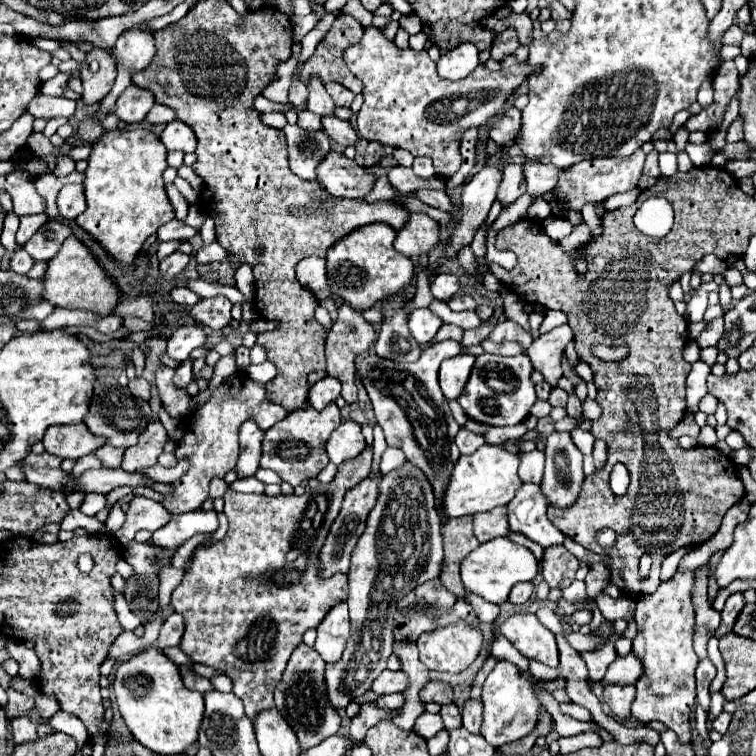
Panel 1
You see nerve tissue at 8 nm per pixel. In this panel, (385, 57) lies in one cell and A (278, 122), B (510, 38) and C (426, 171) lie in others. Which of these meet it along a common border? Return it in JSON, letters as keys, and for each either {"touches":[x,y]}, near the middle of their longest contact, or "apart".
{"A":"apart","B":{"touches":[506,55]},"C":{"touches":[431,161]}}

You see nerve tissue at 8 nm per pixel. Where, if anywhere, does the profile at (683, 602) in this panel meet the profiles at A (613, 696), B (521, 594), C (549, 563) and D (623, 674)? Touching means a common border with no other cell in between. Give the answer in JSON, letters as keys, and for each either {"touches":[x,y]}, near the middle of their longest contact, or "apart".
{"A":{"touches":[633,700]},"B":"apart","C":"apart","D":{"touches":[642,666]}}

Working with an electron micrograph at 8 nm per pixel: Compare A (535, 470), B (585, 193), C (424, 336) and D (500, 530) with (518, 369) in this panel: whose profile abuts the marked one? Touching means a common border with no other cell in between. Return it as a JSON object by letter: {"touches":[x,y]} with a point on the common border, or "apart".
{"A":"apart","B":"apart","C":"apart","D":"apart"}

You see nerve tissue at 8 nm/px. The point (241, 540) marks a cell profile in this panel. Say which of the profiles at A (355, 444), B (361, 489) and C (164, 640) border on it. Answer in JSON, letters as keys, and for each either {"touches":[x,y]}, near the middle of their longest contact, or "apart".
{"A":{"touches":[354,457]},"B":{"touches":[330,529]},"C":{"touches":[183,623]}}

